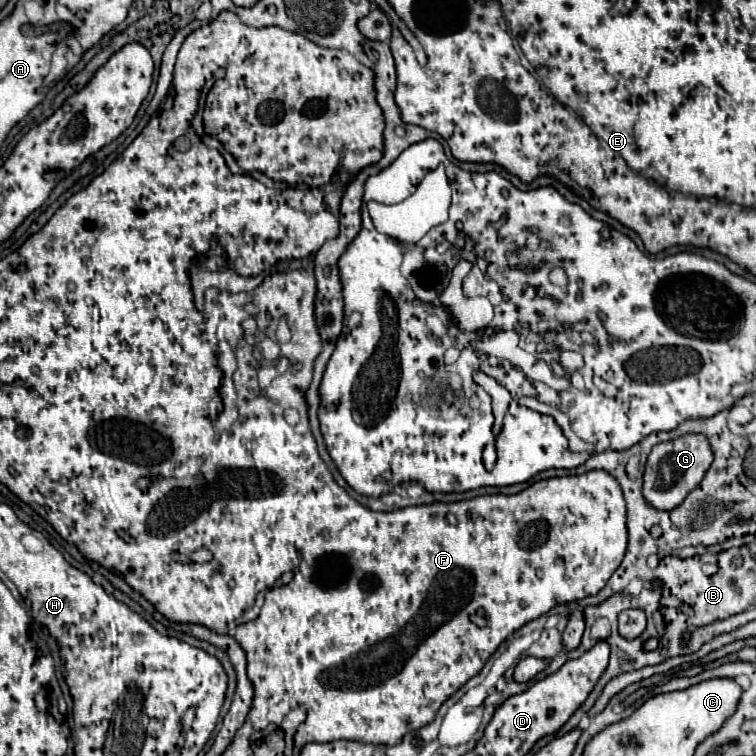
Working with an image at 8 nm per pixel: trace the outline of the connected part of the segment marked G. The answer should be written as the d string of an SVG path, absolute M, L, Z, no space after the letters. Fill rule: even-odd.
M686 433L674 441L658 443L646 461L644 491L642 491L646 501L658 509L678 507L684 501L684 497L702 481L712 461L714 461L714 453L710 441L702 433Z

